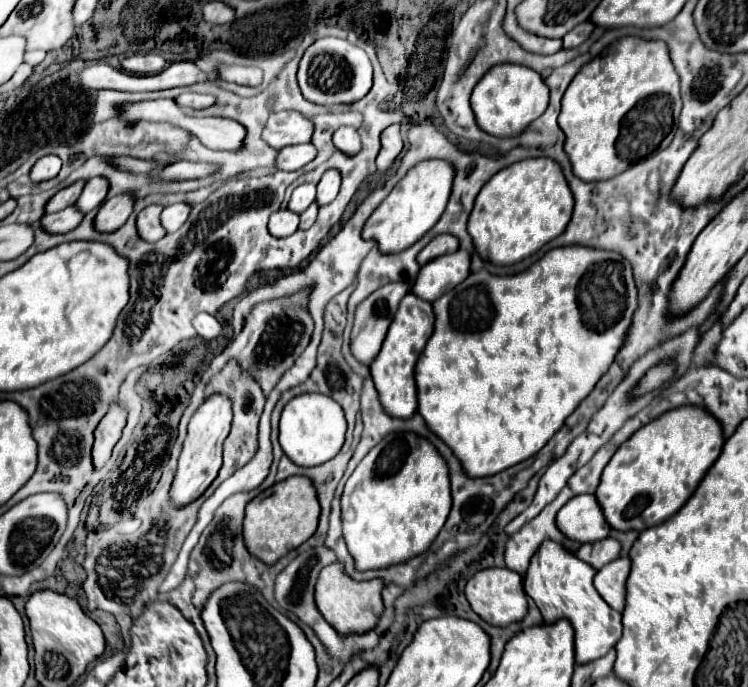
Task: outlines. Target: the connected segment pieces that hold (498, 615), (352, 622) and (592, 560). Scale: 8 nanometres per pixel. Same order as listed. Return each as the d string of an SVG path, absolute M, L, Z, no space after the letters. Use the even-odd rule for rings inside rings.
M481 570L475 574L467 586L465 586L465 596L471 602L471 608L489 624L495 626L505 626L509 622L523 620L527 614L527 594L523 590L523 578L515 574L515 570Z
M333 562L325 566L319 574L319 580L315 586L315 602L317 602L319 612L325 616L325 620L333 628L337 628L341 634L365 632L365 630L375 628L383 612L383 598L381 598L383 586L385 586L383 580L355 582L353 578L347 578L347 572L343 570L343 566L339 566L339 562Z
M605 538L601 542L591 542L591 544L583 544L577 550L577 556L585 562L589 562L595 570L599 570L601 566L605 566L607 562L619 558L621 552L621 542L615 538Z

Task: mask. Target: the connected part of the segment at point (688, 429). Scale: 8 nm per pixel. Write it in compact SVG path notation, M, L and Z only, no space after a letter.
M681 406L639 428L613 454L601 474L597 500L611 528L643 532L671 518L695 492L725 444L723 430L707 410Z

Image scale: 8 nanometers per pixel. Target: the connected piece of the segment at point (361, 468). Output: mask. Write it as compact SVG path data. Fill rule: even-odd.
M391 432L359 462L355 472L349 476L341 496L341 518L343 536L349 552L353 554L359 570L385 568L401 564L415 554L423 554L437 538L451 510L449 470L447 462L437 454L435 446L413 432Z

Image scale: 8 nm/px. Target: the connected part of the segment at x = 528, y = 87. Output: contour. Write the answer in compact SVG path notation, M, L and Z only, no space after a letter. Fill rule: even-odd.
M499 64L487 70L471 94L471 108L479 127L497 137L510 137L523 132L535 118L539 118L549 104L549 88L543 78L521 64Z

